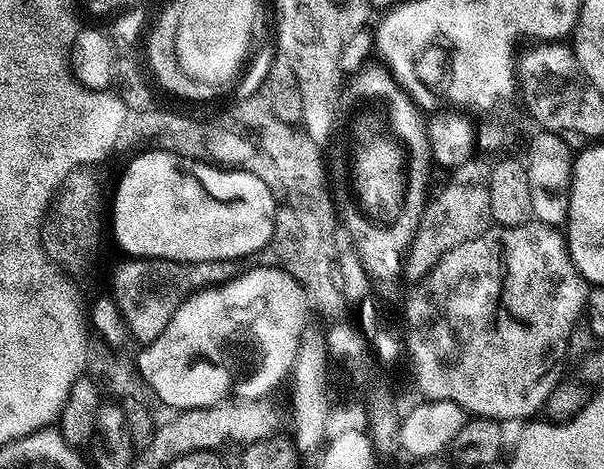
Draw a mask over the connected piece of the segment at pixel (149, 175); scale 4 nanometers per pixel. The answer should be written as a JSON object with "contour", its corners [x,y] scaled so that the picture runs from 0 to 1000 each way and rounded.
{"contour":[[[260,313],[247,316],[243,322],[232,322],[225,337],[205,360],[205,371],[199,377],[199,388],[192,394],[192,422],[184,422],[182,441],[192,452],[192,505],[199,505],[199,516],[205,520],[205,531],[214,531],[219,539],[265,539],[267,552],[272,548],[306,548],[311,559],[326,557],[331,548],[349,548],[351,554],[386,554],[414,550],[429,539],[444,512],[449,497],[460,482],[457,467],[459,422],[452,418],[447,399],[440,394],[437,382],[427,373],[411,369],[397,358],[369,358],[344,343],[318,341],[311,335],[298,335],[295,328],[278,326],[275,320]]]}

